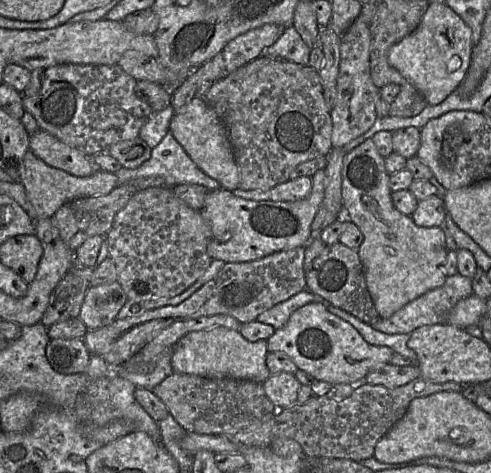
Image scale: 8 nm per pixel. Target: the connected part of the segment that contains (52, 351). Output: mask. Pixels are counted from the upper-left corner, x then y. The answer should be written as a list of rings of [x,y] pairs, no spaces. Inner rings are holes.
[[[51,339],[46,347],[46,357],[59,374],[85,373],[90,363],[90,353],[84,339]]]

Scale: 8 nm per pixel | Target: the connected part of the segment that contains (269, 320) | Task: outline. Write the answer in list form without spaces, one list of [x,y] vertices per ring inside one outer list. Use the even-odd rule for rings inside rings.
[[[305,289],[261,313],[256,321],[269,324],[276,330],[281,329],[295,310],[311,302],[318,302],[324,305],[324,302],[328,301]]]

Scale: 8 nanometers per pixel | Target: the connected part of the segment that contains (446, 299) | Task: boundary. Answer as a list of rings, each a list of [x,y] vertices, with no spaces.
[[[455,274],[447,277],[445,283],[436,289],[408,303],[387,319],[379,318],[375,323],[369,323],[375,330],[387,334],[411,334],[415,329],[432,324],[447,322],[447,315],[462,299],[473,294],[472,278]]]

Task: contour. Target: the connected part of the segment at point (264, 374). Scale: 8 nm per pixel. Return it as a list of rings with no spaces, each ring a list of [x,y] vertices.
[[[214,327],[190,332],[174,346],[172,368],[175,374],[191,374],[212,379],[234,378],[263,383],[272,374],[266,365],[267,340],[250,342],[239,331]]]

